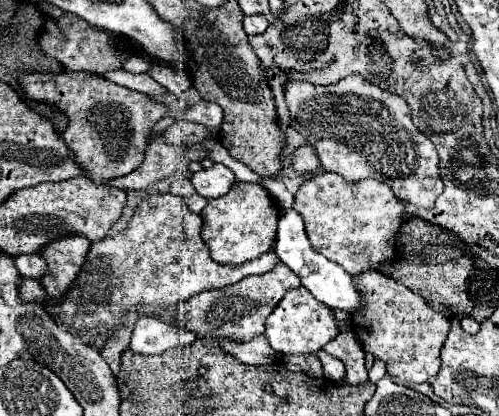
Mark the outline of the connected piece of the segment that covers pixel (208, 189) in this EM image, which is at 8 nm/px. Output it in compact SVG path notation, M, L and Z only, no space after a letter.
M215 163L209 169L201 169L199 173L193 173L191 183L199 195L203 195L207 199L217 199L233 187L235 175L225 165Z

